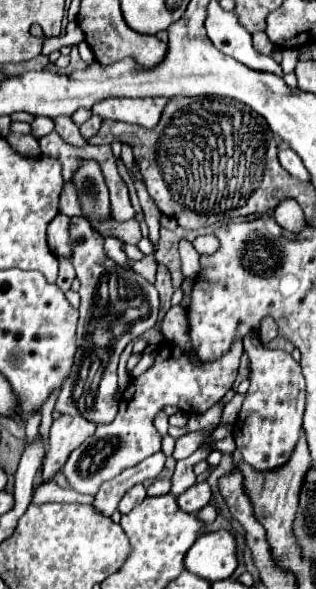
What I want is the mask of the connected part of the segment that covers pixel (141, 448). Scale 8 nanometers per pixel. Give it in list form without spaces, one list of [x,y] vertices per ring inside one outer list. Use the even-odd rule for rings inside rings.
[[[235,341],[235,345],[231,347],[231,353],[227,353],[221,361],[203,363],[201,367],[195,367],[187,361],[185,353],[173,343],[159,345],[155,365],[147,369],[141,377],[131,379],[129,387],[125,389],[121,397],[121,409],[115,421],[109,425],[99,425],[95,435],[85,439],[69,455],[63,467],[63,475],[69,481],[71,489],[79,493],[95,495],[101,483],[117,477],[127,467],[133,467],[139,461],[147,459],[149,455],[157,453],[161,449],[161,437],[153,425],[155,415],[161,413],[167,403],[179,405],[179,409],[185,413],[193,413],[193,415],[205,413],[231,389],[237,377],[241,355],[243,355],[243,345],[241,341]],[[211,387],[217,387],[217,389],[211,389]]]

